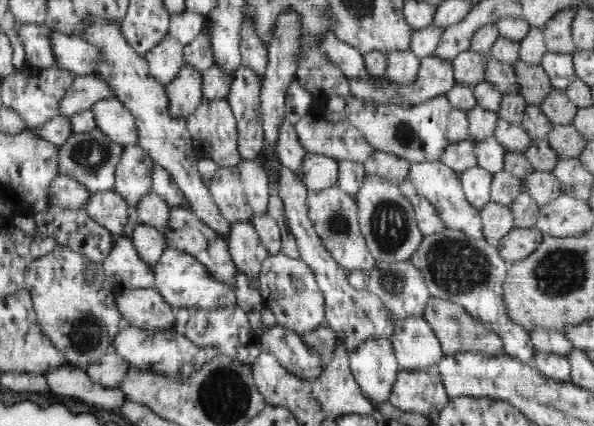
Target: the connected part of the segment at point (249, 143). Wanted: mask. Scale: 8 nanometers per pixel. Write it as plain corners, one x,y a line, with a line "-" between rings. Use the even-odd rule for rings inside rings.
244,66
237,70
226,100
237,122
240,158
258,159
264,148
264,128
260,115
260,92
263,78

